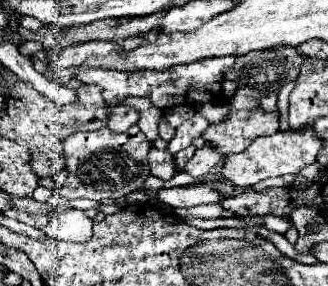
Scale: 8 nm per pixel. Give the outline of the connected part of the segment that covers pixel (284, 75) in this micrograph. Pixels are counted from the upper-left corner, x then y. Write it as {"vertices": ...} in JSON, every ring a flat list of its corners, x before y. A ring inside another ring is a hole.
{"vertices":[[285,44,267,48,265,52,249,52,245,56,239,56,231,68,223,70,225,80,237,82,235,96,229,100,229,114,225,116,223,122,209,126,201,136,205,140,211,140,215,144,215,148,223,156,227,156,227,154,245,150,259,136,275,134,279,130,279,112,277,110,265,112,263,108,259,108,257,100,263,96,269,96,269,94,277,94,281,90,281,86,293,82,299,76,301,64,303,64,301,52,297,48,289,48]]}

